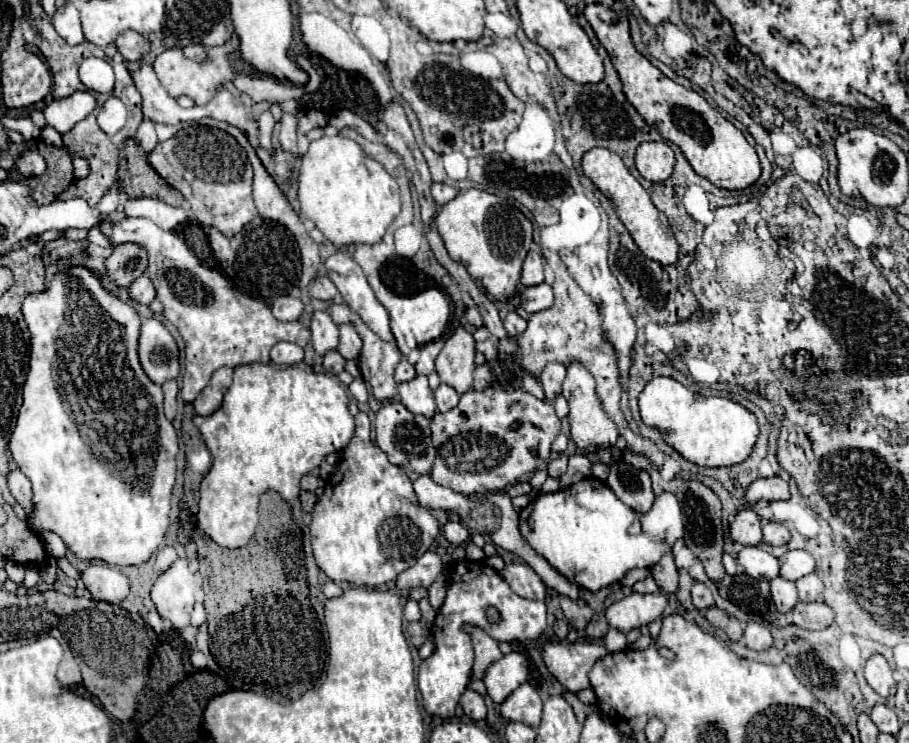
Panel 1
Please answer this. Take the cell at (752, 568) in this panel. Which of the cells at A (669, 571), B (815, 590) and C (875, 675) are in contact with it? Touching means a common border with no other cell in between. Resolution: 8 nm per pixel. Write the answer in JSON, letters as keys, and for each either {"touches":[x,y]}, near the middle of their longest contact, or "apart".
{"A":"apart","B":"apart","C":"apart"}

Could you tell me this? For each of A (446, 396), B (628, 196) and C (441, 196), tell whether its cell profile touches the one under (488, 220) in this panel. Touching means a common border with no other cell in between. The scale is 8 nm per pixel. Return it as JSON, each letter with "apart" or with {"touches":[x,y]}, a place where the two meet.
{"A":"apart","B":"apart","C":{"touches":[449,200]}}

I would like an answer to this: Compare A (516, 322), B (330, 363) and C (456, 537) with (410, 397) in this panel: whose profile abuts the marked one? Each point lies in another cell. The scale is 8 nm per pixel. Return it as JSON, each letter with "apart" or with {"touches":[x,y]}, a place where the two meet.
{"A":"apart","B":"apart","C":"apart"}

